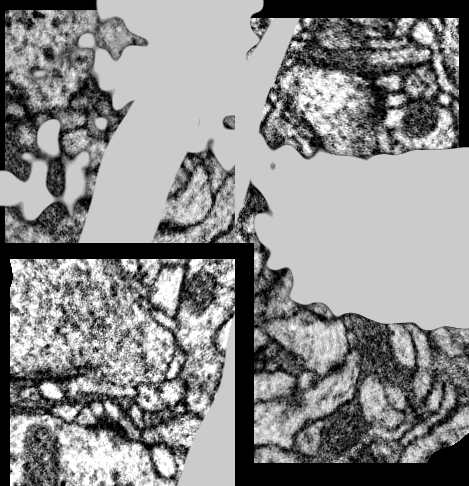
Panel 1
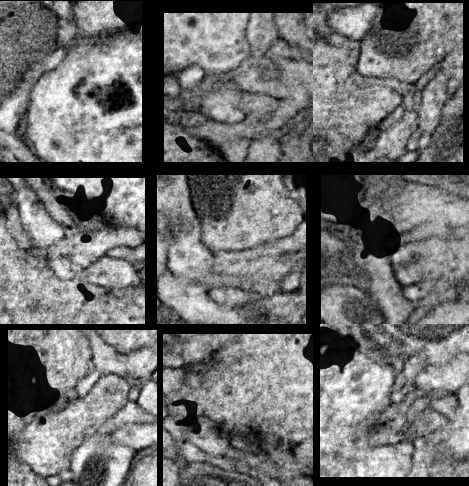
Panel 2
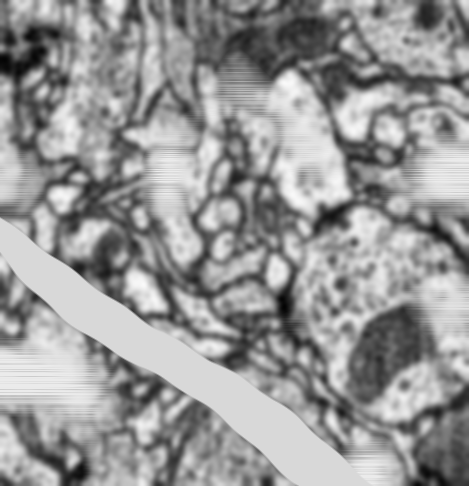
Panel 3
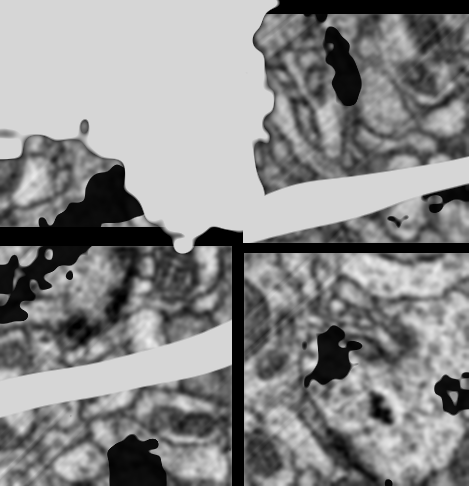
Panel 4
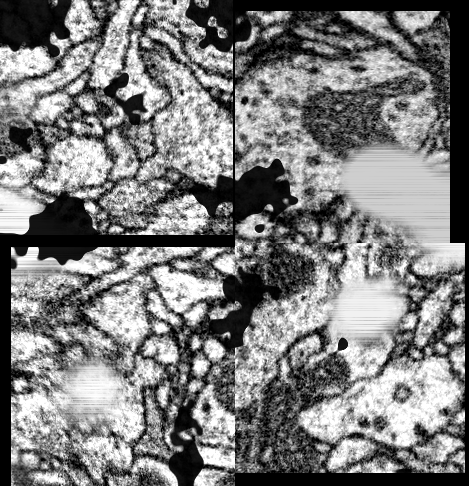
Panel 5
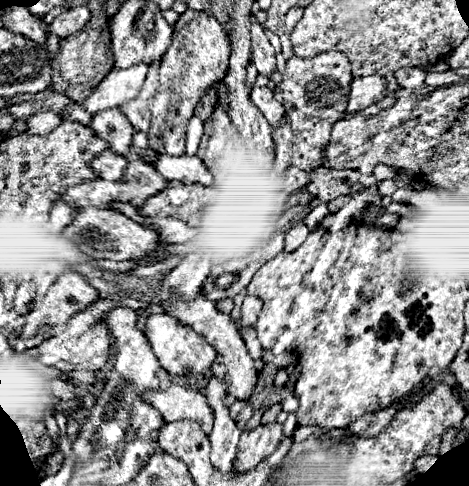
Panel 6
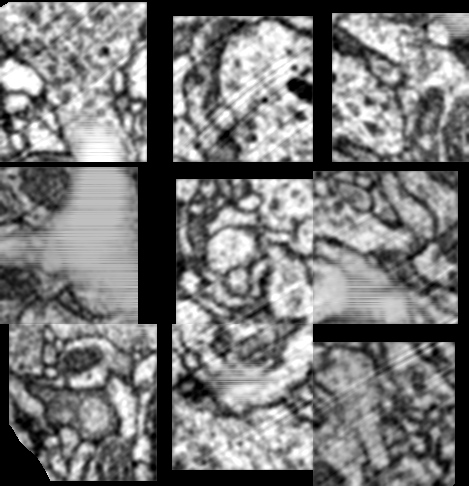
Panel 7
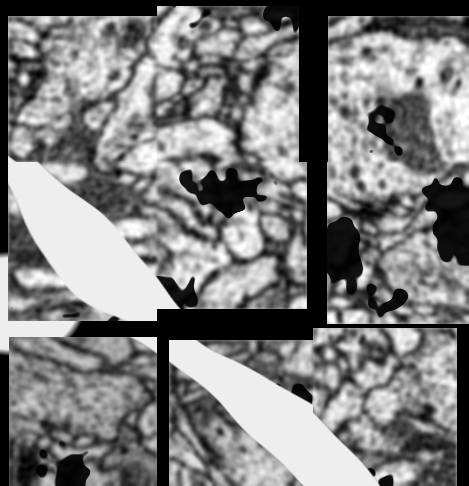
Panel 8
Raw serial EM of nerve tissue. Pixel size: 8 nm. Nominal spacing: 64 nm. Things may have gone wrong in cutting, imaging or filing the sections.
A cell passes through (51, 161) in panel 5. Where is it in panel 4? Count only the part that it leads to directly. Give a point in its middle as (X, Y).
(209, 461)

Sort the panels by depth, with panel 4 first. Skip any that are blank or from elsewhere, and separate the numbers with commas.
4, 7, 2, 6, 1, 8, 3, 5

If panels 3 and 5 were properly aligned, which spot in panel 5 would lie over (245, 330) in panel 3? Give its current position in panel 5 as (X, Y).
(102, 10)

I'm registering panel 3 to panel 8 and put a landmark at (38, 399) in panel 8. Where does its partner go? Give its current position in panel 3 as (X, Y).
(91, 71)

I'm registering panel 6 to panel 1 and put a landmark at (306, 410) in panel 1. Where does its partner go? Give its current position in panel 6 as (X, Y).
(156, 404)

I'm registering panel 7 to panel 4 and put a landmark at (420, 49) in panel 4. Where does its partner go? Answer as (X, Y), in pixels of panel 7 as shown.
(319, 447)

